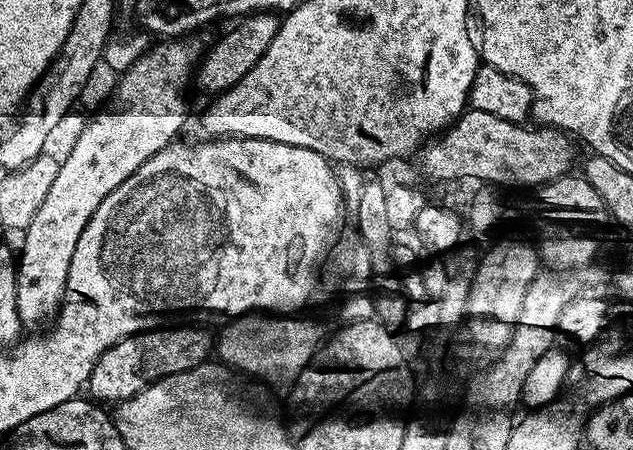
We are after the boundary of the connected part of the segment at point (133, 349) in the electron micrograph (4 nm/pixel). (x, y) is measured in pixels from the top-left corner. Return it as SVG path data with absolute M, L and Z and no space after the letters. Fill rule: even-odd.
M161 327L136 333L122 339L100 356L94 369L90 371L87 392L97 402L119 403L138 395L148 385L163 377L178 375L182 371L196 369L209 360L214 353L214 337L204 329L180 329L184 327Z

